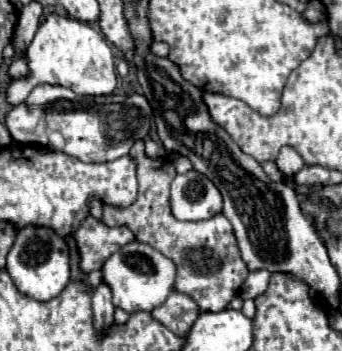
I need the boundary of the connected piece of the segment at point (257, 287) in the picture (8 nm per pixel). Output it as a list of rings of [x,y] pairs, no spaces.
[[[267,270],[249,272],[247,280],[243,282],[243,288],[239,290],[239,296],[241,296],[243,300],[261,296],[261,294],[267,290],[267,286],[269,286],[269,278],[271,278],[271,272],[267,272]]]

